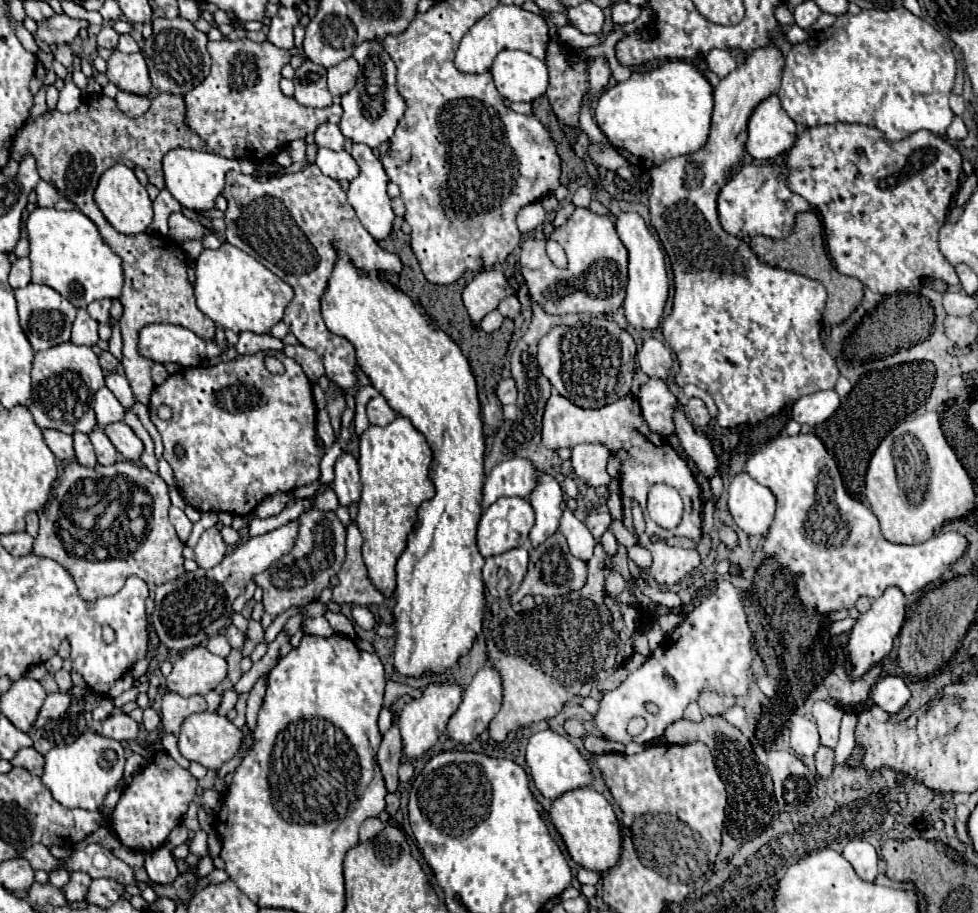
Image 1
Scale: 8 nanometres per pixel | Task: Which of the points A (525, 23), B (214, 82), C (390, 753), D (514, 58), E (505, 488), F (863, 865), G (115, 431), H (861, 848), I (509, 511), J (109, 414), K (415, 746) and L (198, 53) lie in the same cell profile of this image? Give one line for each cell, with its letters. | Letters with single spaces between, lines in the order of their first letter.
A
B
C
D
E
F H
G
I
J
K
L

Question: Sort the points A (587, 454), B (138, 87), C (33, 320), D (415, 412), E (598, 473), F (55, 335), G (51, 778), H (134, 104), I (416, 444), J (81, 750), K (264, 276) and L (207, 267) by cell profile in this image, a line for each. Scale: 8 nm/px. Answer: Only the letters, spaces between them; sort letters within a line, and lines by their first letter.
A E
B
C F
D
G J
H
I
K L

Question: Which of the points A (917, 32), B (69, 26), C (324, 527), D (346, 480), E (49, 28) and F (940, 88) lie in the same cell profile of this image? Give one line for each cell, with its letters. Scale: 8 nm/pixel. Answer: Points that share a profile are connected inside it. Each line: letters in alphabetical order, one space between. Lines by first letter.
A F
B E
C
D

